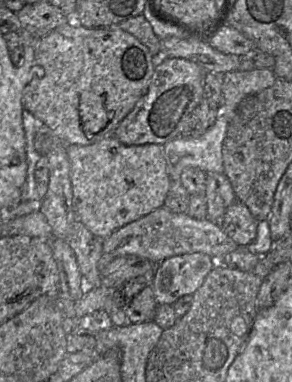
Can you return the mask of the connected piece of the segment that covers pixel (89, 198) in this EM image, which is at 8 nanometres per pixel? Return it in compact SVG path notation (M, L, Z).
M39 123L33 142L41 156L51 151L66 151L70 161L73 211L92 235L101 240L164 206L171 179L166 170L163 145L127 146L113 134L88 146L67 144L43 123Z

